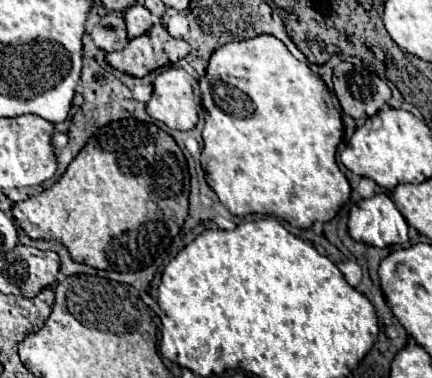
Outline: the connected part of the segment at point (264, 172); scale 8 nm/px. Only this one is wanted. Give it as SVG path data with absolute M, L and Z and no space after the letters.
M256 36L218 48L210 58L206 78L200 80L200 90L206 110L200 162L208 174L208 186L232 214L276 216L304 230L314 222L326 224L340 212L340 206L350 198L350 184L336 164L336 148L344 134L342 116L334 108L324 80L286 52L278 38Z

